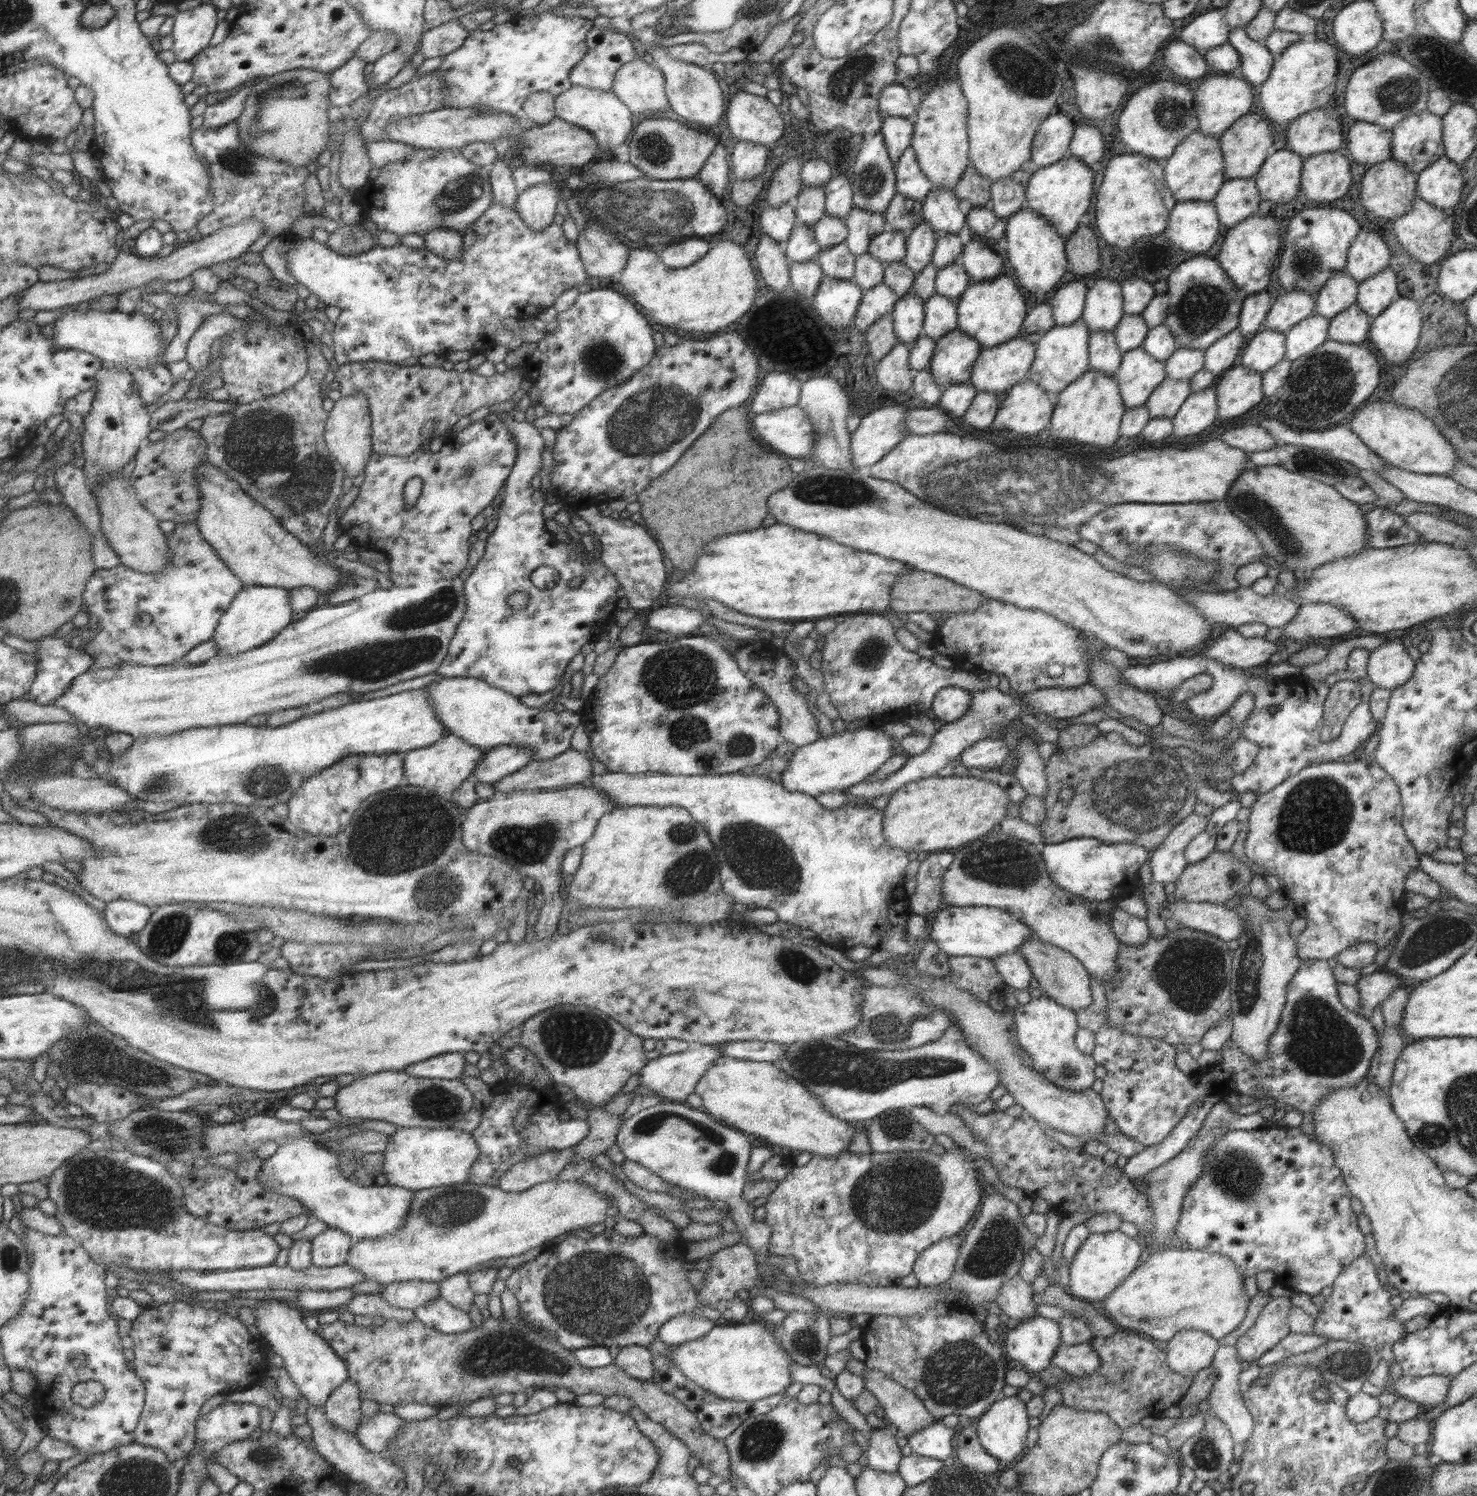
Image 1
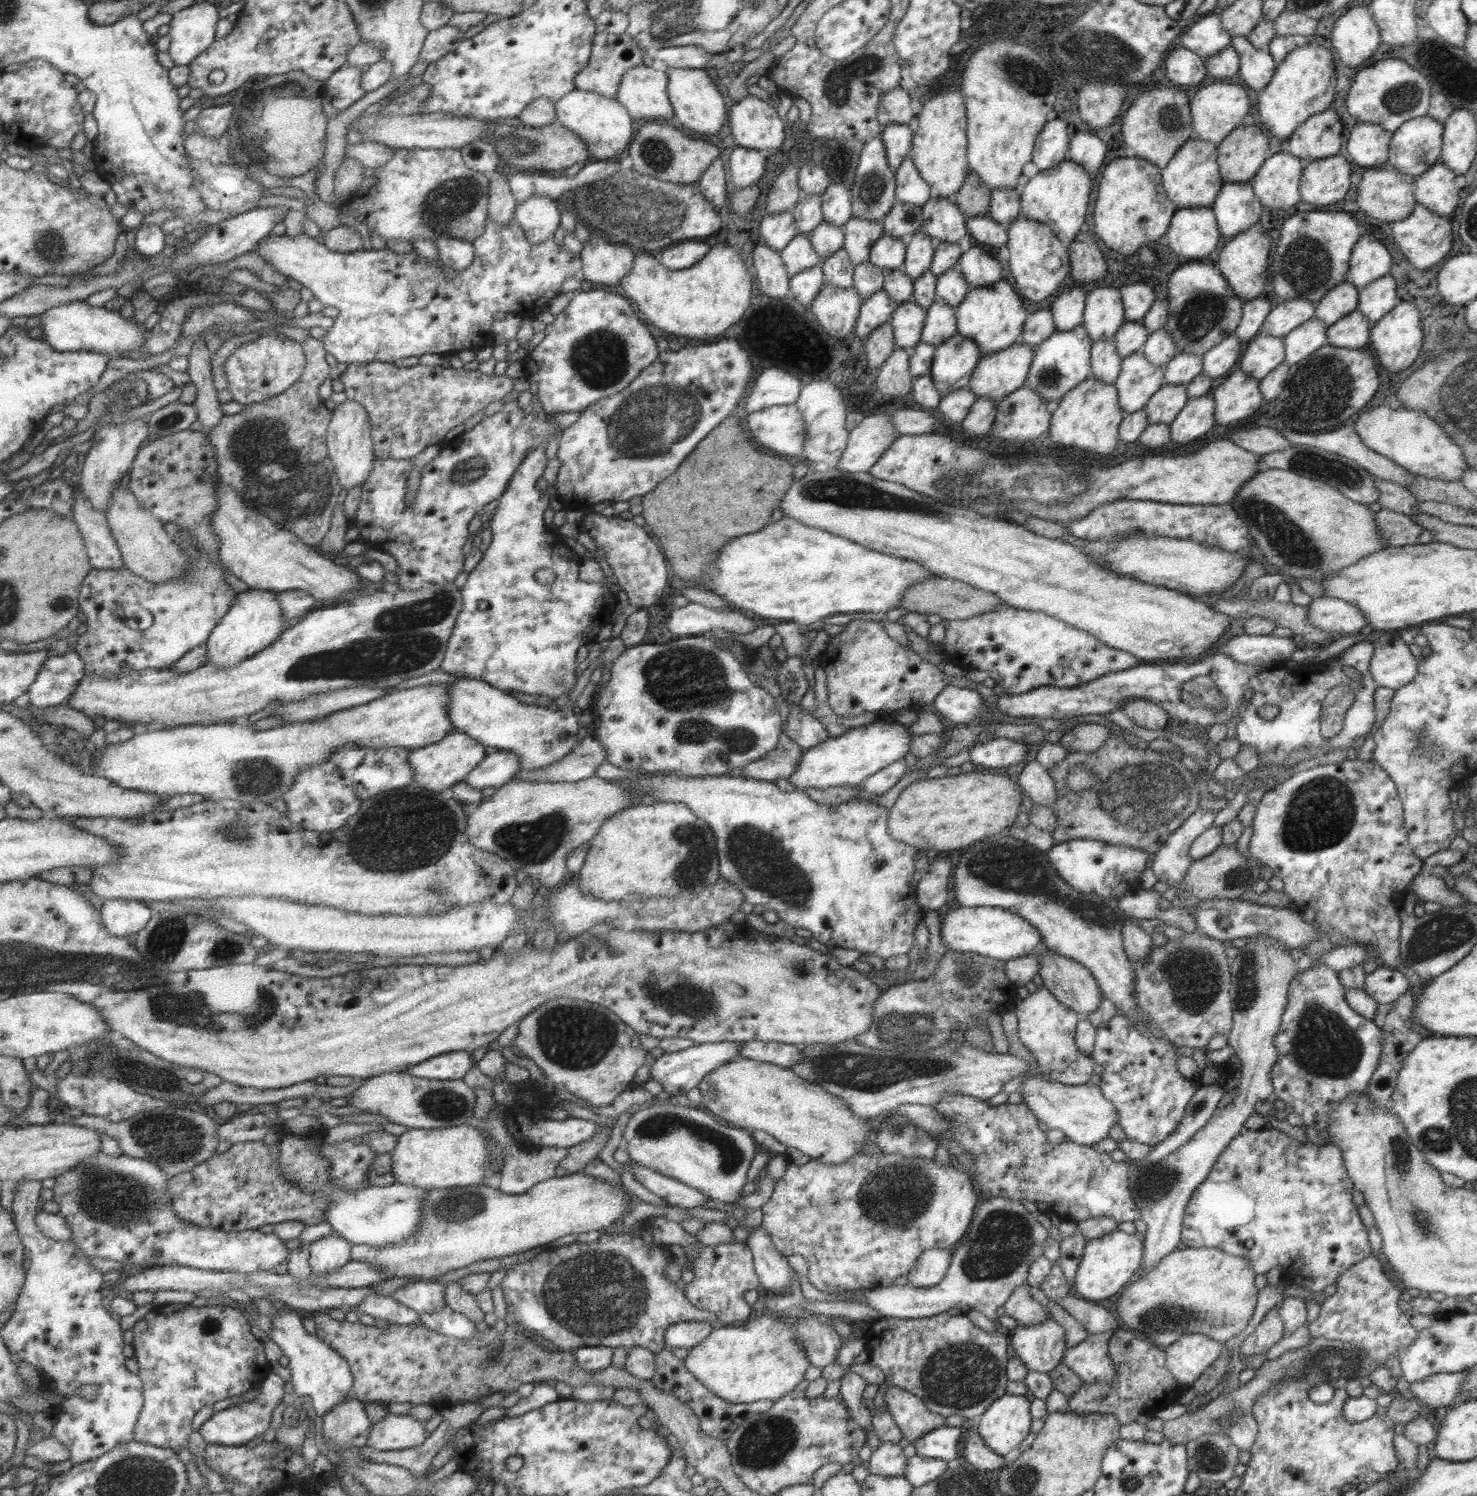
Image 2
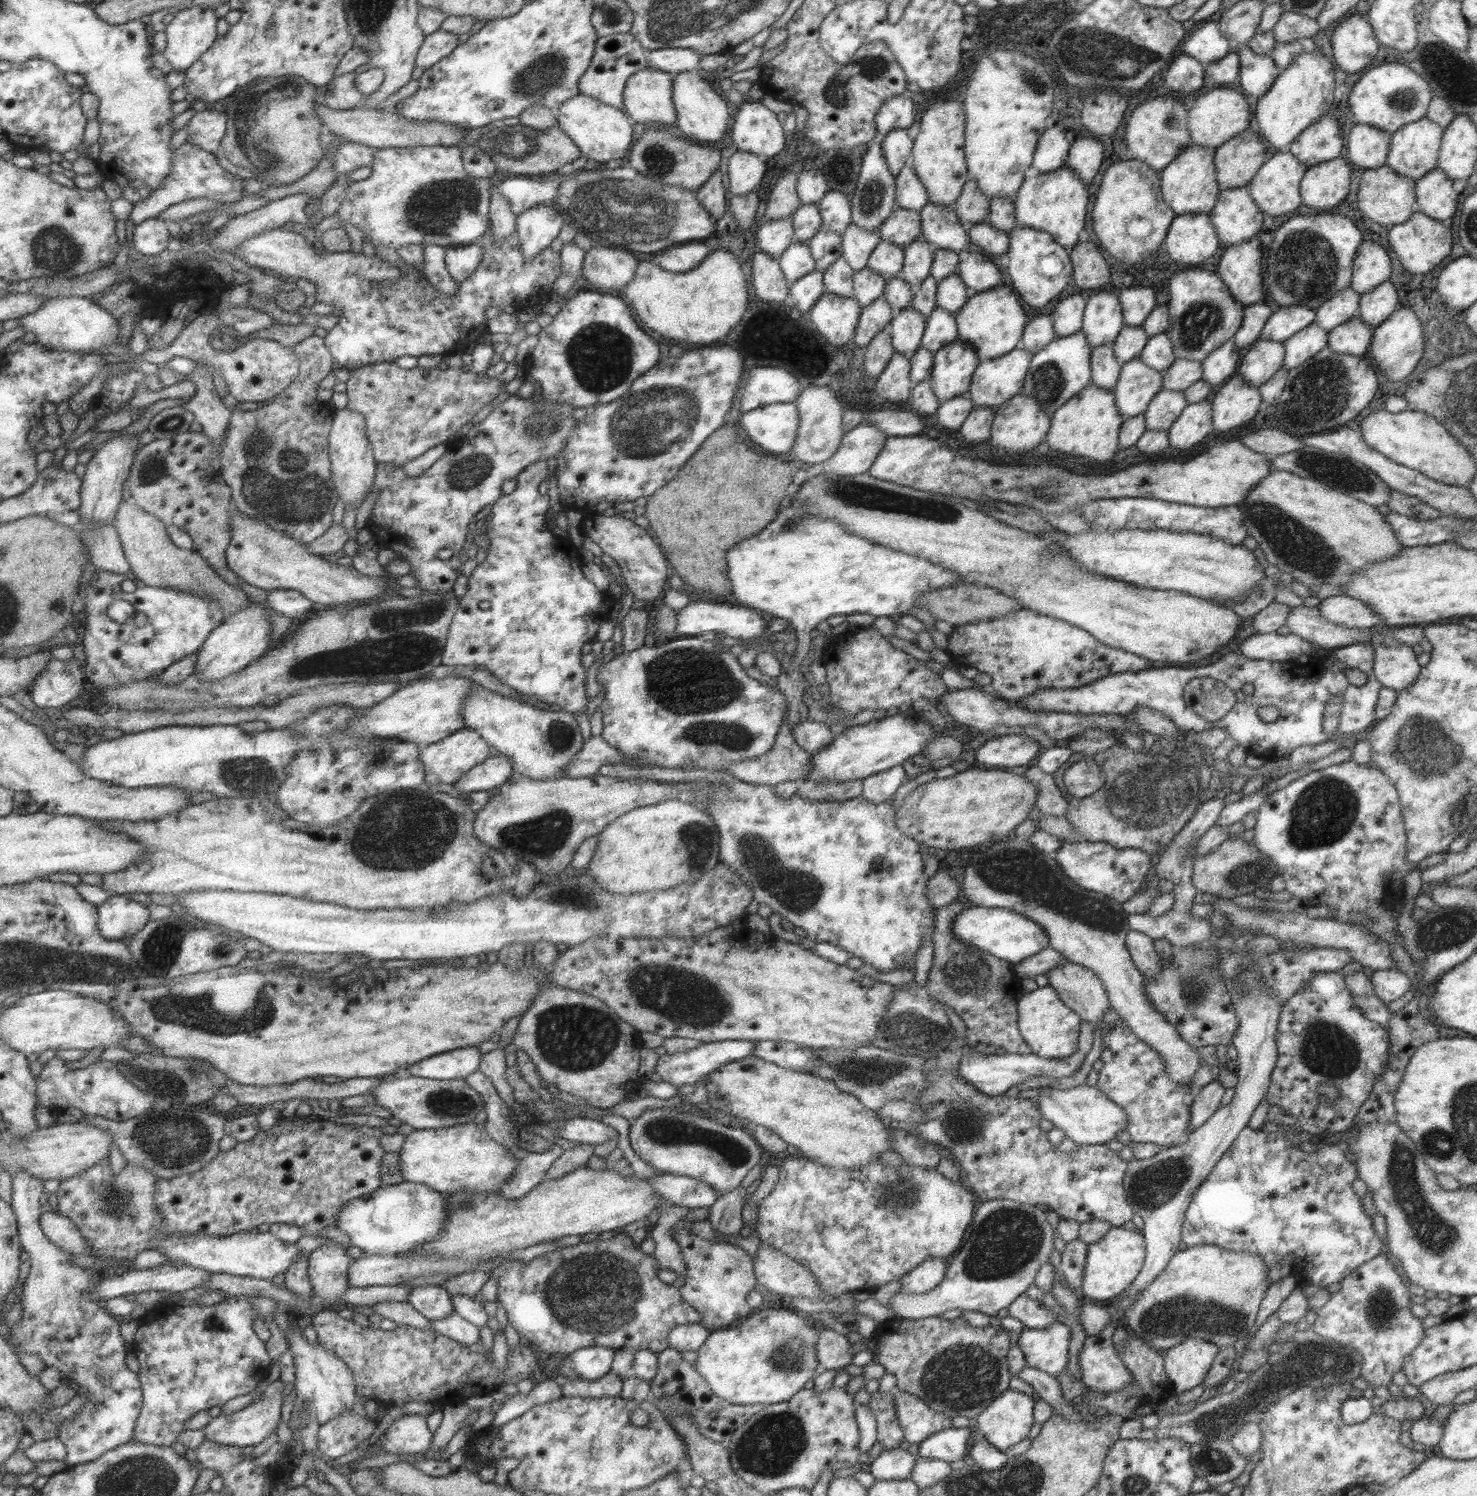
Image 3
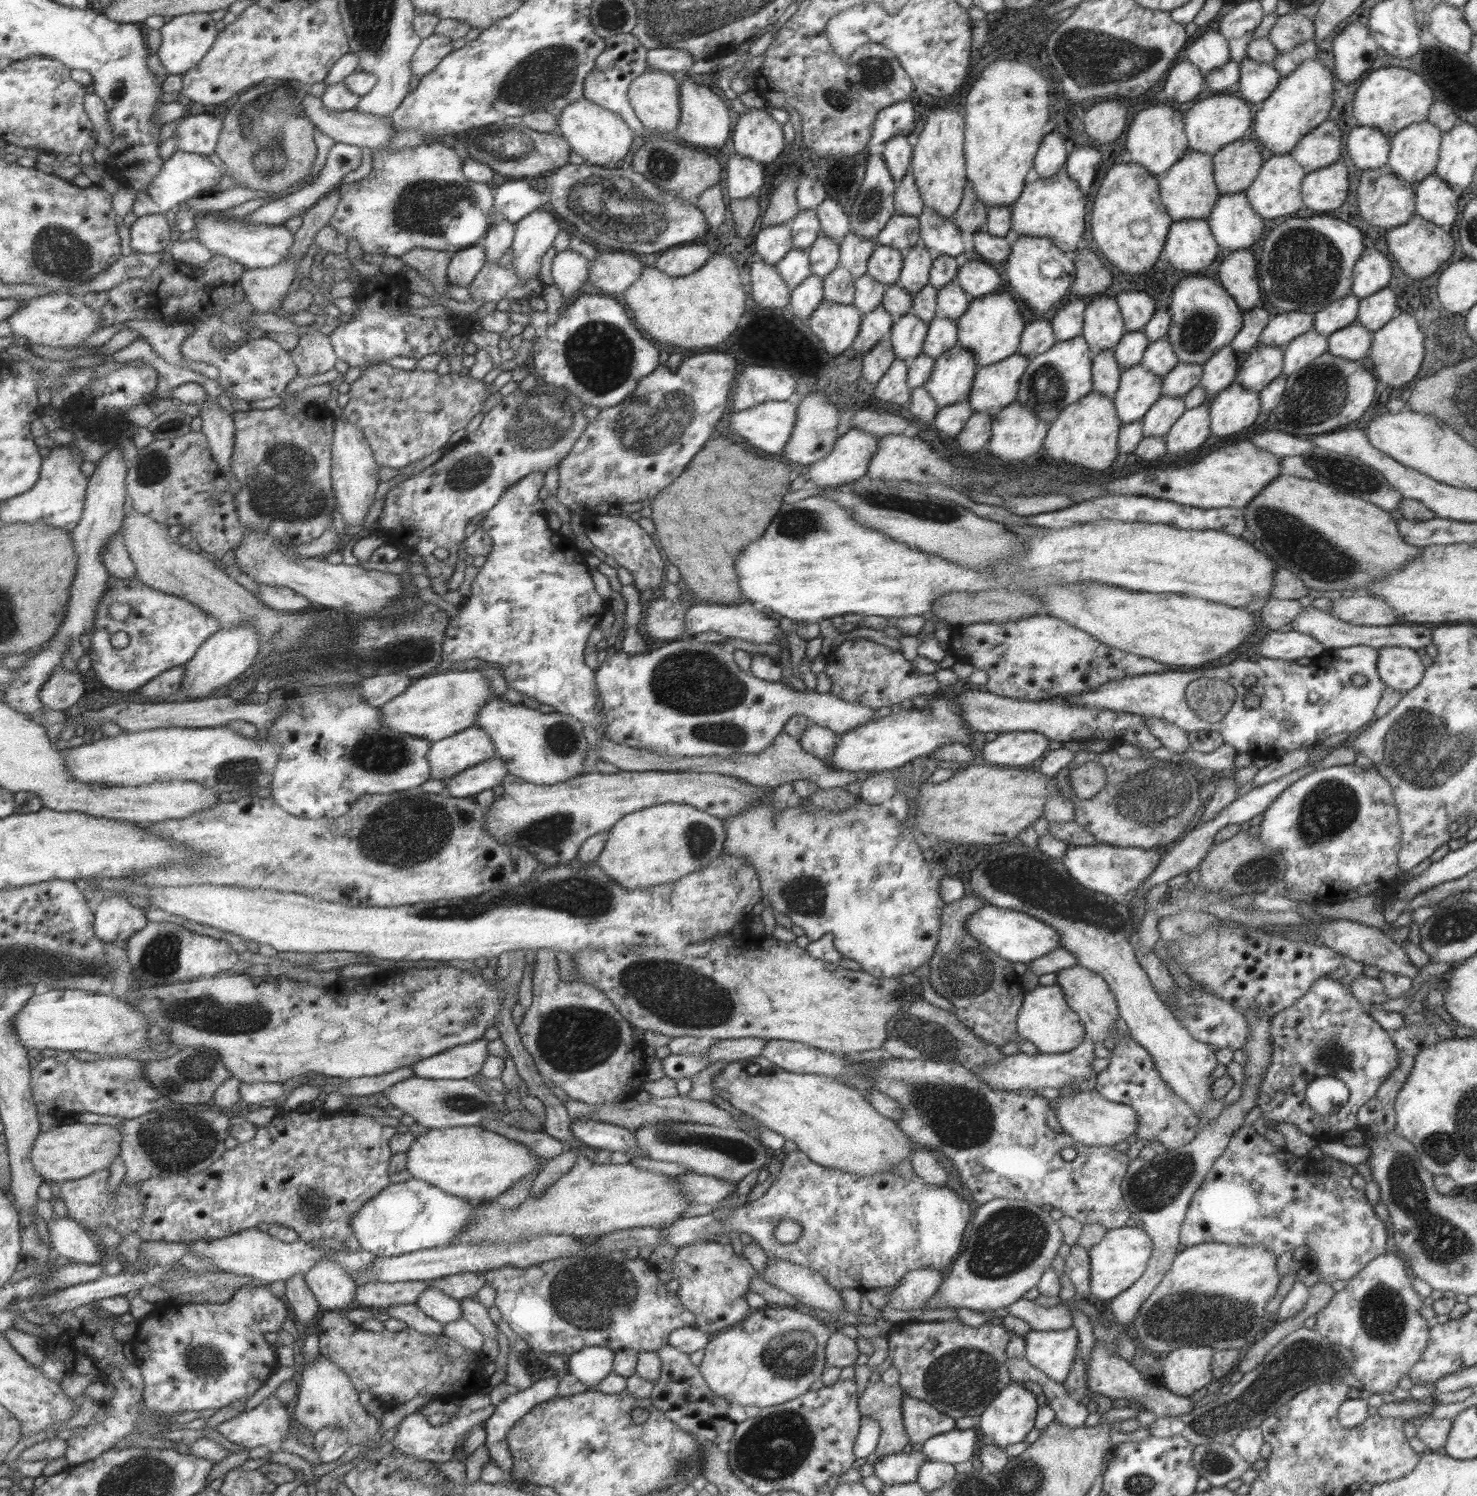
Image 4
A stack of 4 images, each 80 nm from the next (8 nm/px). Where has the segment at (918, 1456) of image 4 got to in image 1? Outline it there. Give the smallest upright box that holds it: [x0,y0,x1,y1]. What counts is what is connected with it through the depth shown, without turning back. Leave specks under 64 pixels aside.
[864,1429,902,1472]

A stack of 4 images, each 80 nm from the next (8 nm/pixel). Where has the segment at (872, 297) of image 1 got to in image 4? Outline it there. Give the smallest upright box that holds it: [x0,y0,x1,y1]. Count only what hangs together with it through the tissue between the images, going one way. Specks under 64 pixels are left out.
[851,305,893,355]

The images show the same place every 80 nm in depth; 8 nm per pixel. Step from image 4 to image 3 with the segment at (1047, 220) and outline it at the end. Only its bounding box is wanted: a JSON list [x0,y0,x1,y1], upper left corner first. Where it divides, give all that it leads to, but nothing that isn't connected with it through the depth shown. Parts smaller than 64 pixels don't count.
[1013,165,1087,249]

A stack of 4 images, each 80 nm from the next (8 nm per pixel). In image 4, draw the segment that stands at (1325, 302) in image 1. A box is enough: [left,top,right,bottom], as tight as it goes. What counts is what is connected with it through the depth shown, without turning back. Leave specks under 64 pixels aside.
[1312,294,1358,338]

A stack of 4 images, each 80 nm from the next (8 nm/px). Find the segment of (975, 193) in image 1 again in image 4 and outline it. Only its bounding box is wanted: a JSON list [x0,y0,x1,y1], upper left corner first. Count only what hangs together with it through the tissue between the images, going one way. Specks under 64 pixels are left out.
[952,181,988,233]

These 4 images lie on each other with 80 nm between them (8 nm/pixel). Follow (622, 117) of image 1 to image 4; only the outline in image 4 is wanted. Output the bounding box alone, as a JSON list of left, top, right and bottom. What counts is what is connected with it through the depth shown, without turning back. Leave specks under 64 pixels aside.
[556,96,633,166]

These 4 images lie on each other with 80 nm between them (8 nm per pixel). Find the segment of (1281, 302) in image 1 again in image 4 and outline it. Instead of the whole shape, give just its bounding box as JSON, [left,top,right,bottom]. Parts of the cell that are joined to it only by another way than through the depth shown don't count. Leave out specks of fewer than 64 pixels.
[1259,311,1314,348]

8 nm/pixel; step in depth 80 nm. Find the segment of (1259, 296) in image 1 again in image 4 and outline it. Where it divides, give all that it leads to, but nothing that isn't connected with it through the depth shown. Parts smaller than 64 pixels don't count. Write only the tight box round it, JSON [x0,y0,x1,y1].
[1229,307,1269,357]

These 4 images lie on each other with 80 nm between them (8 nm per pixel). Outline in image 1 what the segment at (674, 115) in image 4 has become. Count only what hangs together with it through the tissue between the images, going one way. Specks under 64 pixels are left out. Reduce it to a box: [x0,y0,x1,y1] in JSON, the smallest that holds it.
[610,55,670,114]

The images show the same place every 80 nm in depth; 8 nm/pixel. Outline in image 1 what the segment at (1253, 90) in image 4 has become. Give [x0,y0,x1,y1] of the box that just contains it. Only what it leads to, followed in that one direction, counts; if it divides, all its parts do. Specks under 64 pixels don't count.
[1226,27,1273,84]

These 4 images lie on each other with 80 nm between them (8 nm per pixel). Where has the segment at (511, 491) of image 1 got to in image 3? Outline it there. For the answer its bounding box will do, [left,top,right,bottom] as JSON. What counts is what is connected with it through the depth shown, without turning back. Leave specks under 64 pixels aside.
[441,459,615,713]

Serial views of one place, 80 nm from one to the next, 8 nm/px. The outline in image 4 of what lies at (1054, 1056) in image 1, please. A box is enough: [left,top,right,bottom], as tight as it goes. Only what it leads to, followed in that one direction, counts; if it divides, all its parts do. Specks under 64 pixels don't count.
[1016,983,1084,1054]

